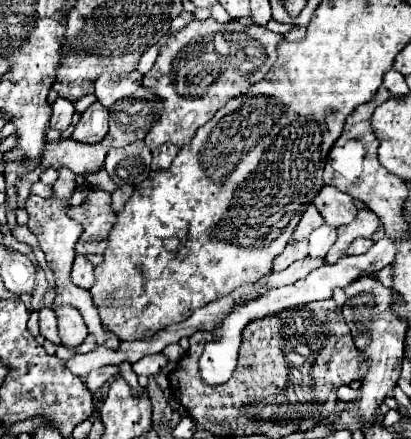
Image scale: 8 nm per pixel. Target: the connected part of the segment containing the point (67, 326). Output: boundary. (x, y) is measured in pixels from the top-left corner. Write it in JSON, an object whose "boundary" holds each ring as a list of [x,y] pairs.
{"boundary":[[[52,303],[52,311],[56,313],[58,319],[58,331],[62,343],[66,347],[78,347],[88,335],[84,319],[80,319],[80,313],[74,307],[60,307],[58,303]]]}

